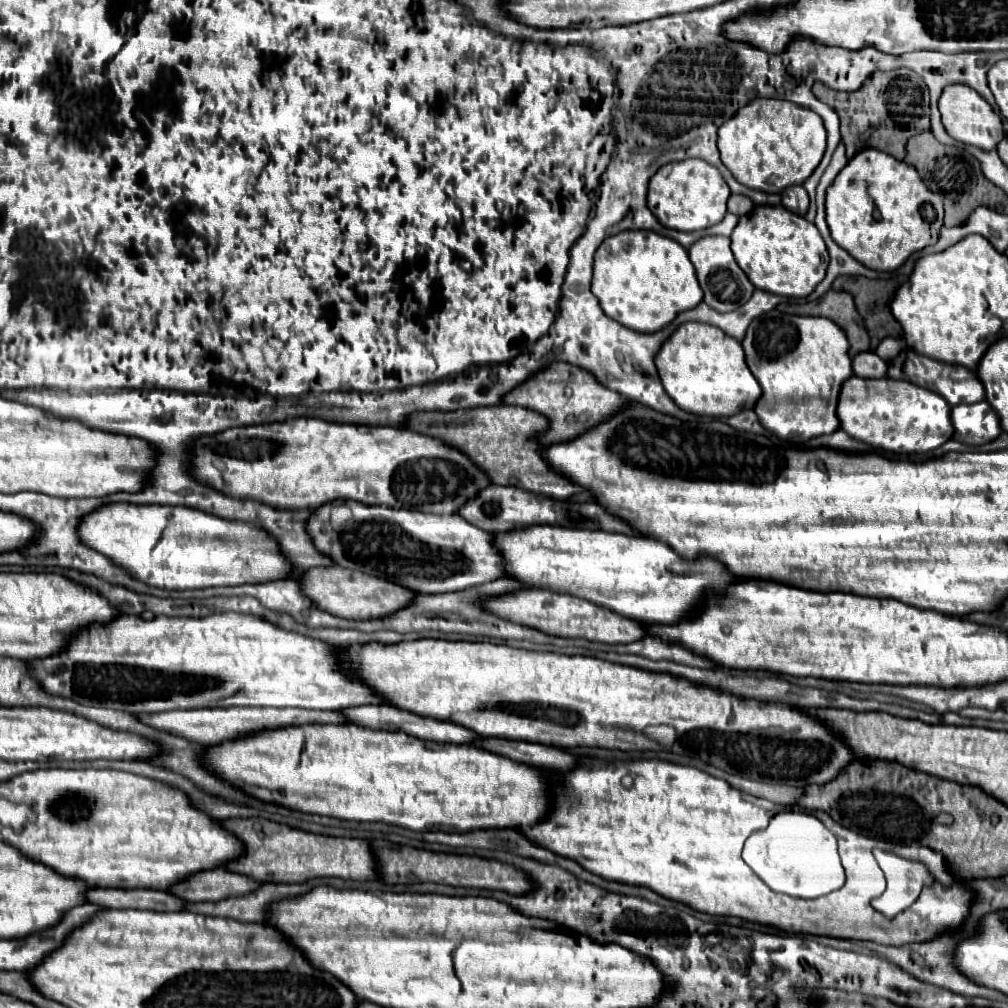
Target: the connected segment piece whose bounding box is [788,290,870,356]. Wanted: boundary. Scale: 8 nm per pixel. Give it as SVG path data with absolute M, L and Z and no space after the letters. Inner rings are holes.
M828 290L820 300L806 304L792 304L788 306L788 310L792 314L802 314L802 316L824 316L836 322L848 334L850 356L870 350L870 336L864 328L862 316L856 312L854 298L850 292Z

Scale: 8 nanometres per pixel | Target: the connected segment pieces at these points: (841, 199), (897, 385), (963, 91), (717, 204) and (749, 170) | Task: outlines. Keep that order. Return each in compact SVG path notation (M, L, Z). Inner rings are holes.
M876 148L858 152L826 194L826 222L834 242L870 270L898 270L910 254L936 244L942 218L942 198L926 188L916 168Z
M852 376L838 402L842 430L870 446L892 452L930 452L952 438L950 404L934 392L906 380Z
M954 84L954 86L944 88L938 106L940 106L942 124L944 124L946 132L962 144L970 144L970 146L976 146L982 150L994 150L996 144L1004 138L1004 128L1002 128L1000 116L992 110L992 106L976 90L972 90L968 86Z
M682 160L662 166L650 180L648 208L666 228L680 232L694 232L718 224L726 214L730 188L716 166L706 160Z
M756 98L720 126L718 150L740 184L762 192L782 192L792 184L804 184L816 170L826 150L826 128L822 118L808 108L788 100Z

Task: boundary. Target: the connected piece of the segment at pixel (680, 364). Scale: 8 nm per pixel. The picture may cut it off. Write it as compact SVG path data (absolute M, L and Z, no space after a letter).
M682 324L660 348L656 368L668 396L682 410L698 416L734 416L740 410L754 408L762 396L758 380L746 364L742 344L710 324Z

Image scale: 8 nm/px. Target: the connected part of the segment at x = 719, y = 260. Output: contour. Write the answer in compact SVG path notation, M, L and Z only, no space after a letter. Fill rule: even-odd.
M706 236L706 238L698 240L688 250L688 254L690 254L690 260L696 268L700 288L704 290L704 302L710 308L714 308L718 312L732 312L732 310L744 306L750 300L750 296L754 292L754 286L734 260L732 250L730 250L730 238L726 238L726 236Z

